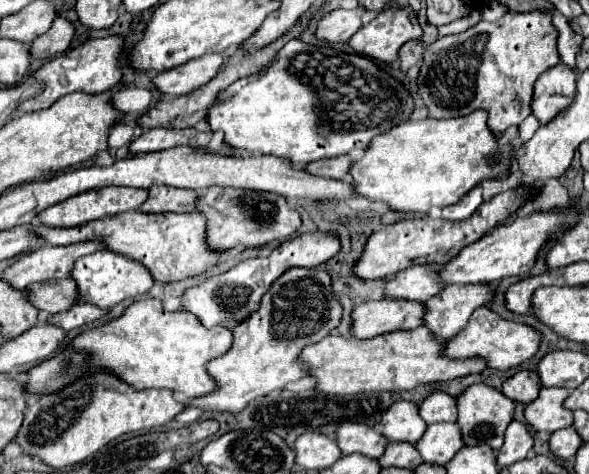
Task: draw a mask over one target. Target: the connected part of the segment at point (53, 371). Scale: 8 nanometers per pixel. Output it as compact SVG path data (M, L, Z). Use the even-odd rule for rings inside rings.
M145 298L133 302L123 316L79 334L59 354L31 368L27 372L27 394L57 392L57 388L71 384L87 368L109 368L137 390L167 388L187 398L199 398L215 390L215 380L207 372L207 362L225 354L231 344L231 330L221 326L205 328L191 312L167 312L161 300Z

